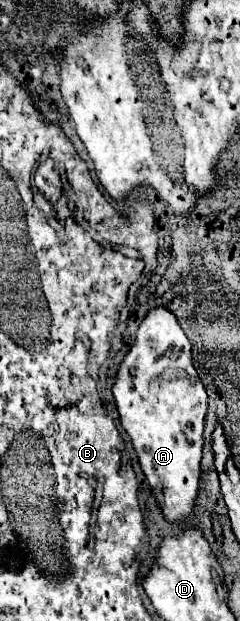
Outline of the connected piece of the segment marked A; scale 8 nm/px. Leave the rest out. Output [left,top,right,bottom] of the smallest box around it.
[112,306,208,522]

